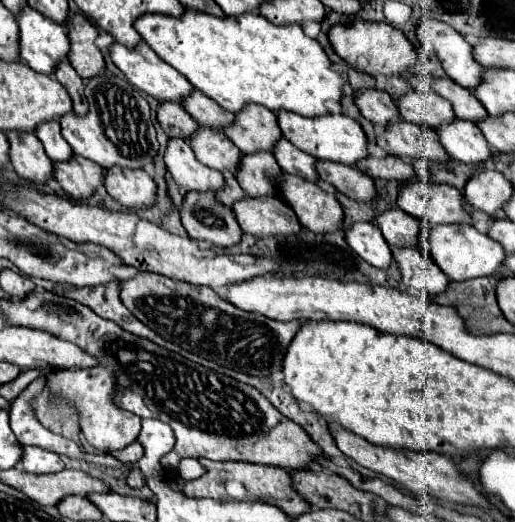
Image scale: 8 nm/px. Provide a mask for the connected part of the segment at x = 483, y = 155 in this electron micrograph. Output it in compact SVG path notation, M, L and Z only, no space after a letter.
M453 119L451 123L435 127L435 131L439 135L439 143L453 159L463 163L481 163L491 159L491 149L487 147L487 141L483 141L483 133L475 129L473 121Z

